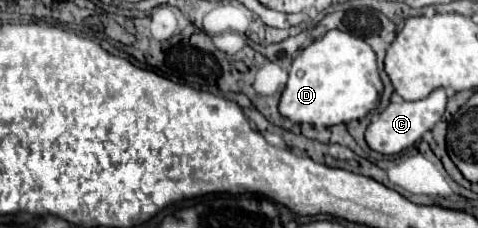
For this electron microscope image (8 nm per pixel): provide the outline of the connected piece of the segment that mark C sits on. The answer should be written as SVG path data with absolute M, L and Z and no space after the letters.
M435 89L431 95L419 101L401 101L401 103L389 103L385 111L381 111L367 127L365 139L367 145L383 155L395 155L401 153L403 149L415 145L425 131L429 131L445 113L447 105L447 93L445 89Z

